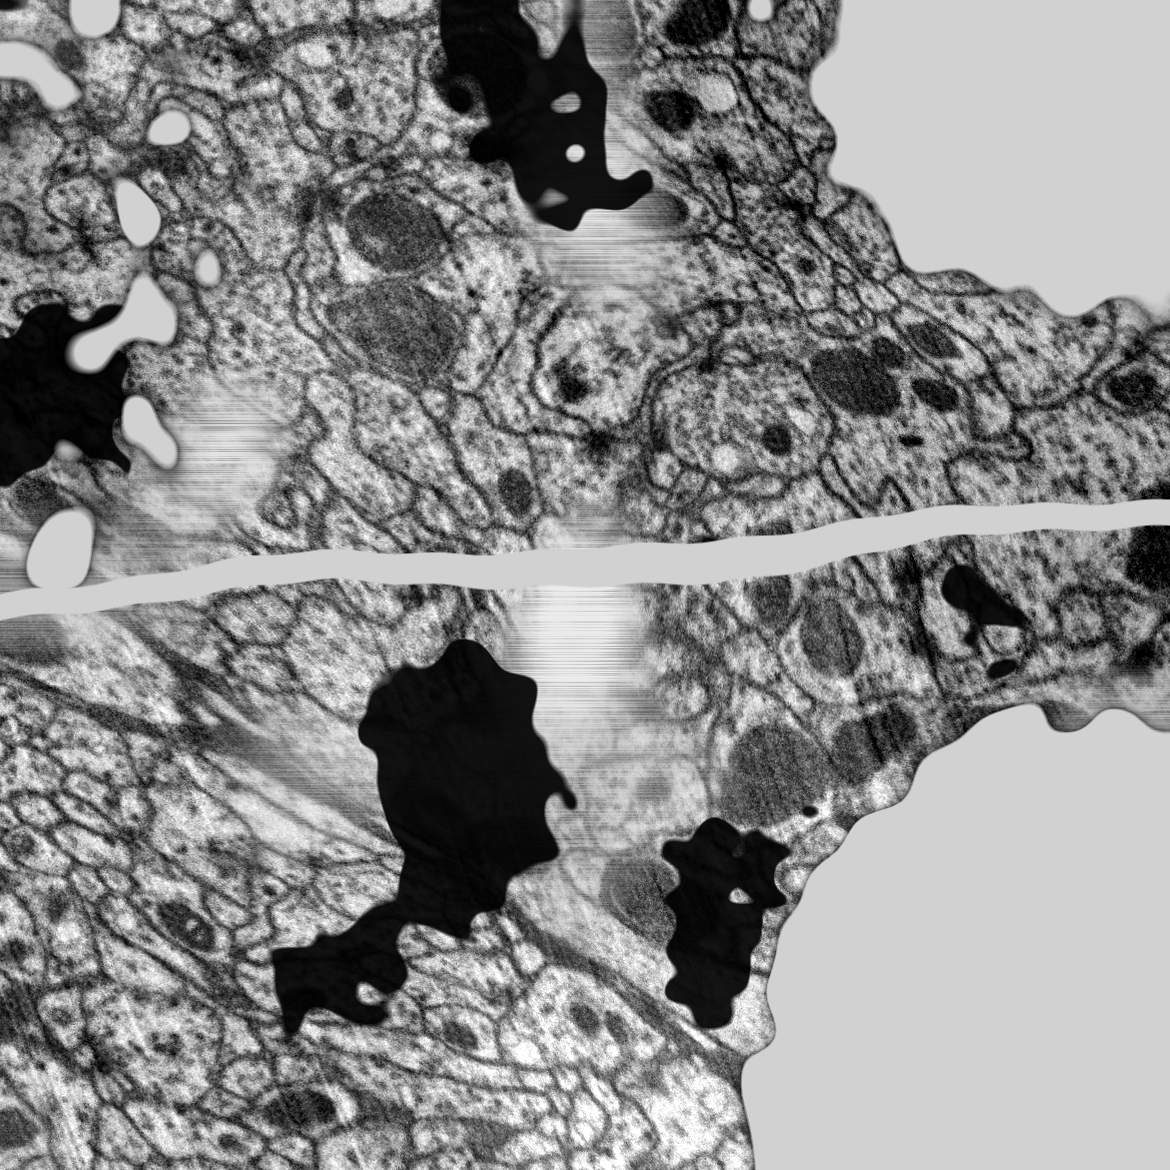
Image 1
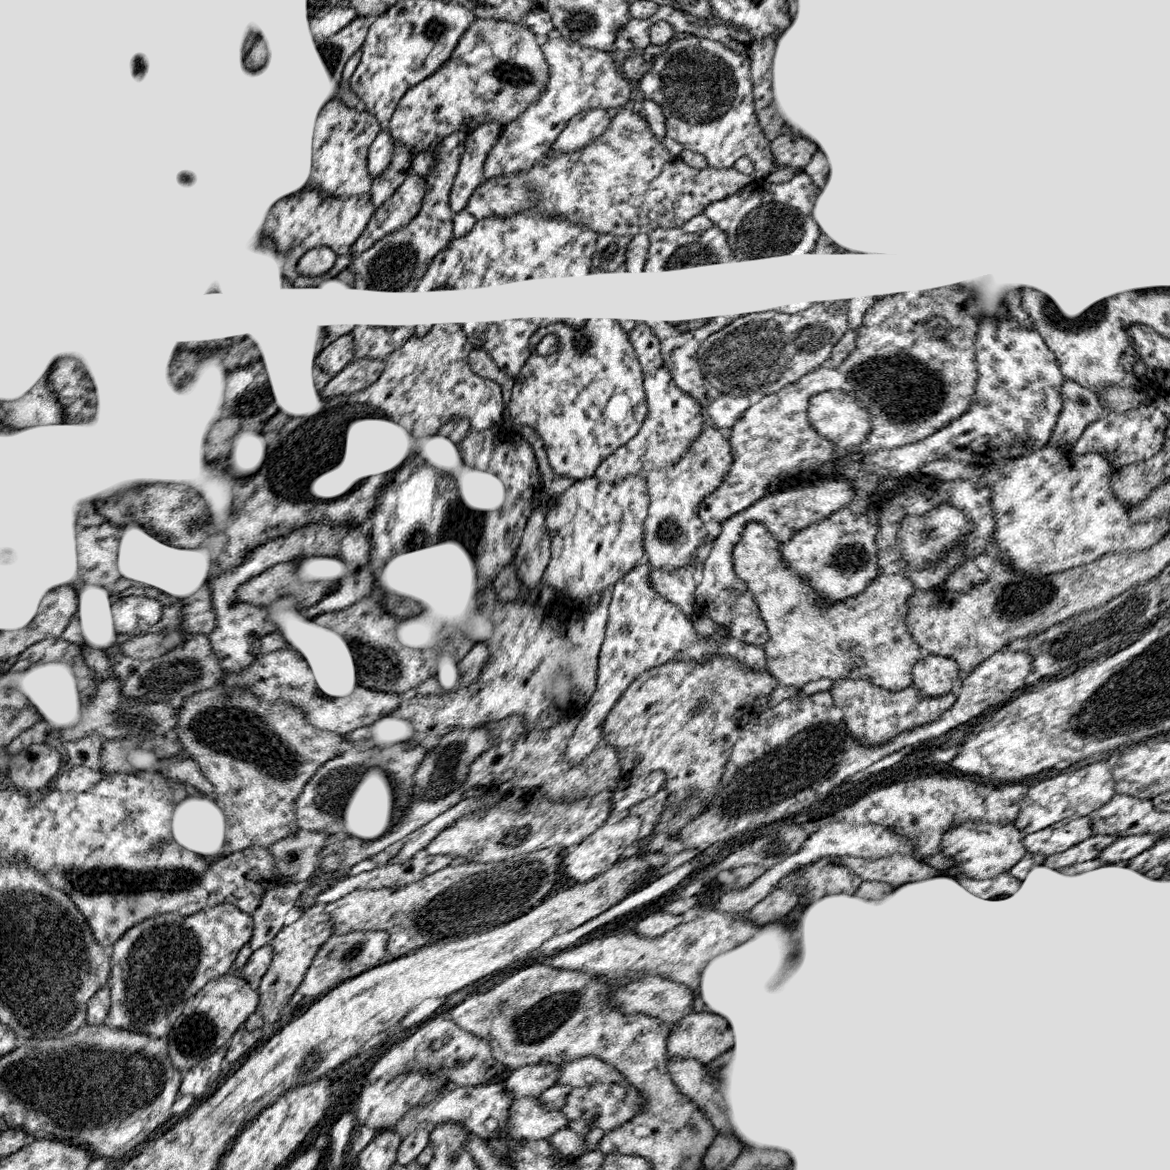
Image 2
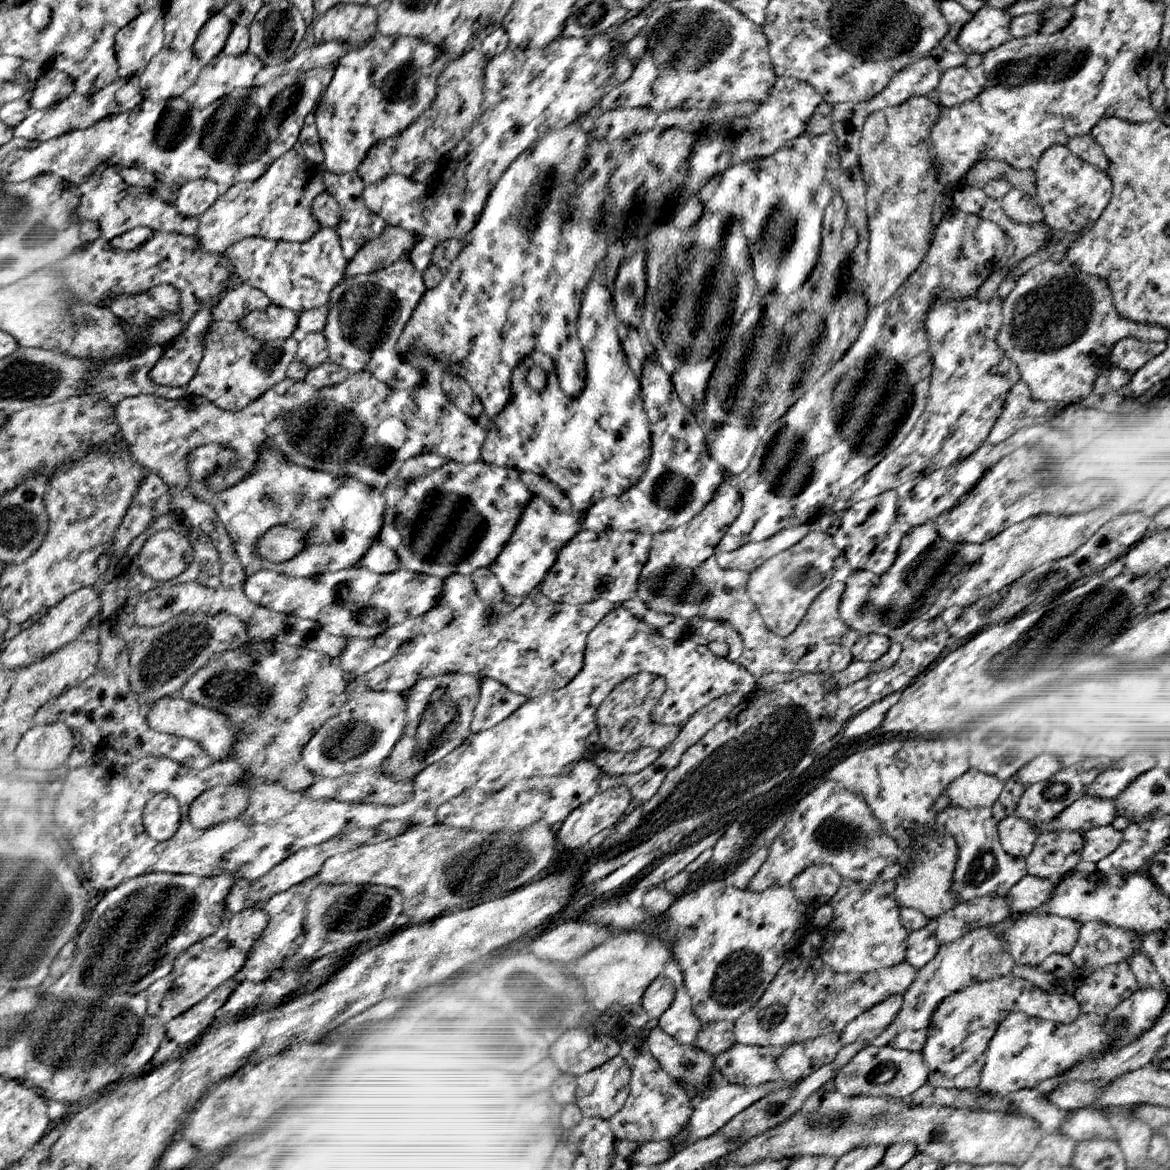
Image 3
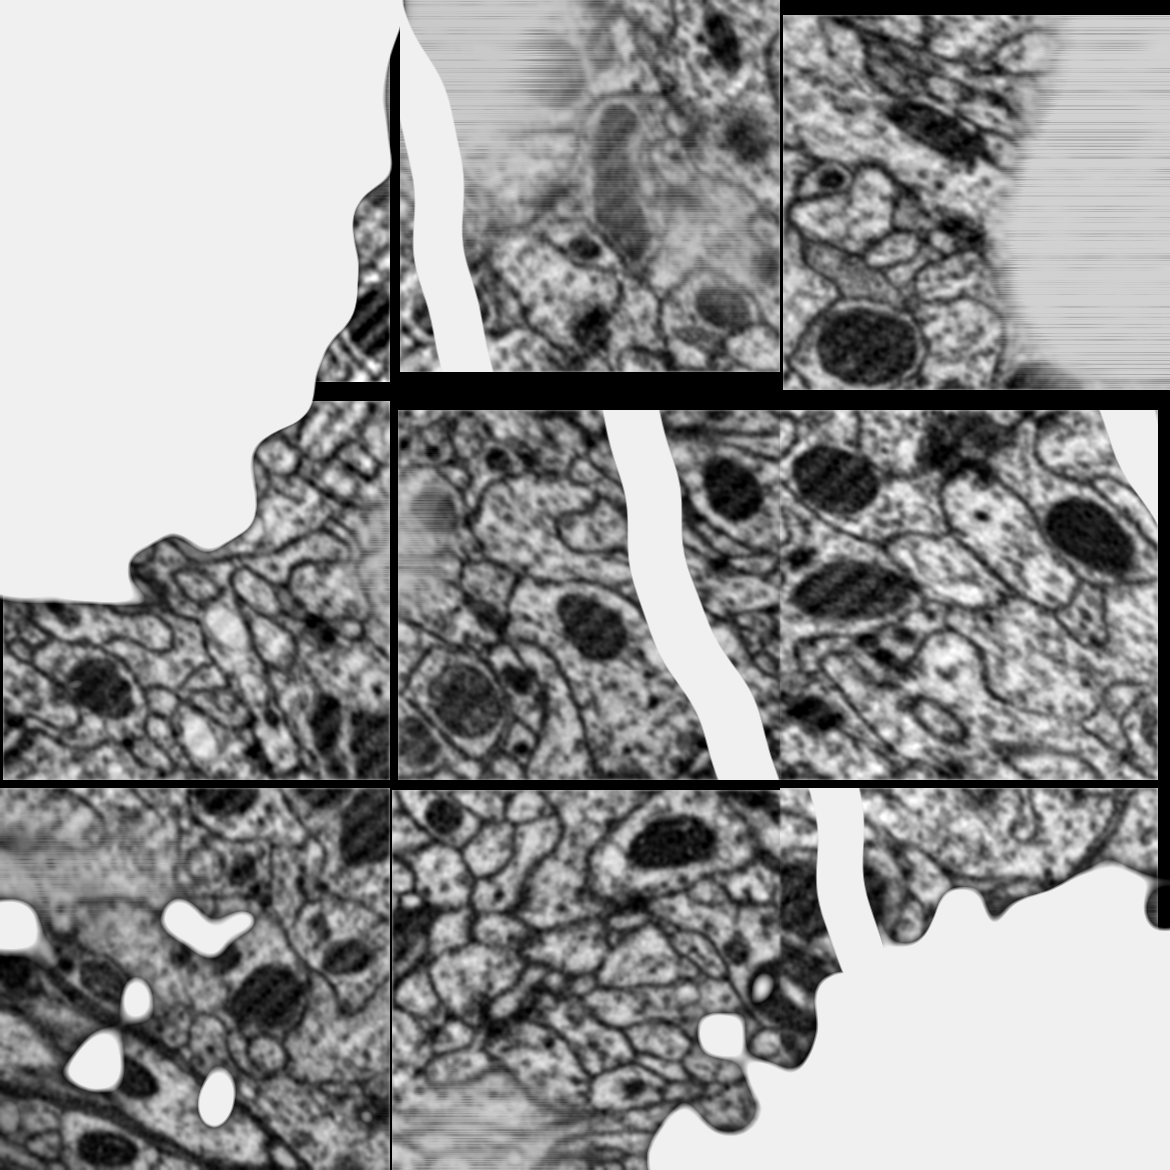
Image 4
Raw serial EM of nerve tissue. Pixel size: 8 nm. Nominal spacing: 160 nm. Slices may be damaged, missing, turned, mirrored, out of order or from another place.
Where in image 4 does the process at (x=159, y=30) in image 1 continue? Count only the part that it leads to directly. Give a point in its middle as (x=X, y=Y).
(x=981, y=111)

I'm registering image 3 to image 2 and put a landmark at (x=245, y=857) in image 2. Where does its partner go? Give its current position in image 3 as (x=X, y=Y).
(x=259, y=815)

